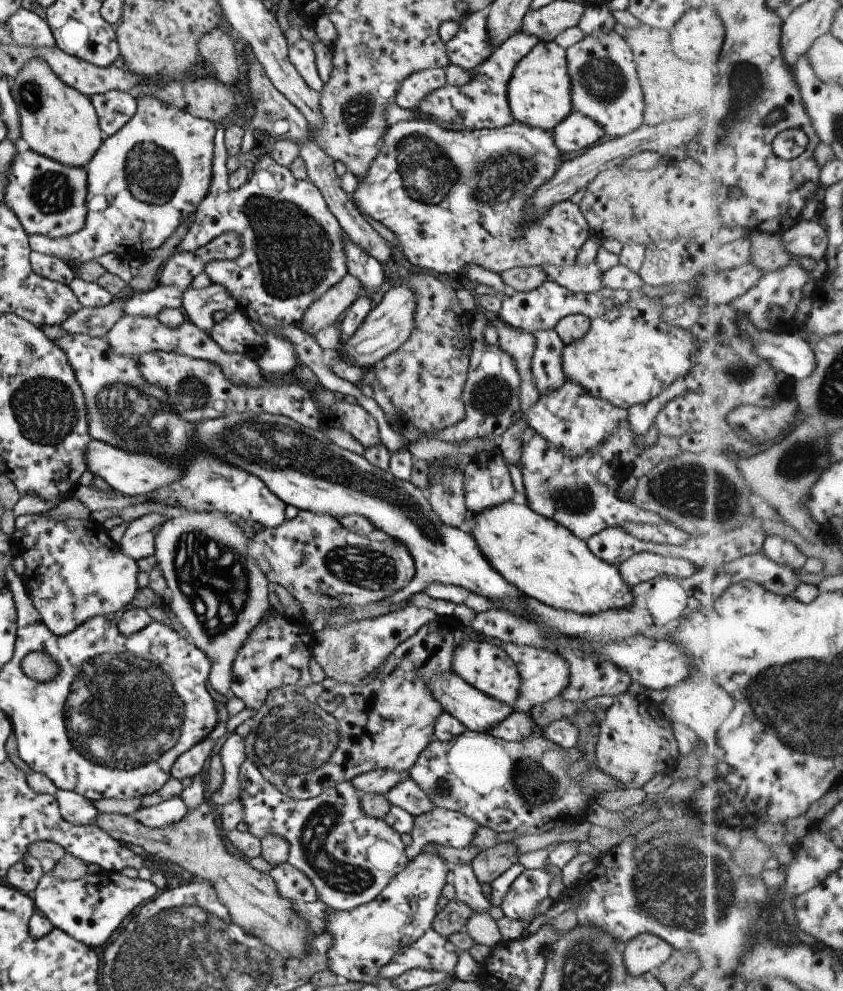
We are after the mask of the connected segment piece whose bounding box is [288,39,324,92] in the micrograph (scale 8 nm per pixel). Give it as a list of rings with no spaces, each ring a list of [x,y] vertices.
[[[300,39],[292,46],[288,46],[288,59],[292,62],[292,65],[309,88],[320,92],[324,82],[318,75],[314,58],[315,53],[312,44],[307,40]]]

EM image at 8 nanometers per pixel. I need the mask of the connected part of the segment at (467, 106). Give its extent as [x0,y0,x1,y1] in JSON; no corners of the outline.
[412,33,537,129]

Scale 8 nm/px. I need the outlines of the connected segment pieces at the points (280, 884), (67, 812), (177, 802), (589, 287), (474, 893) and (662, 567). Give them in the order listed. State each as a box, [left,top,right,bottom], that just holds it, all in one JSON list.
[[267,862,318,903],[53,789,99,825],[130,797,187,829],[541,262,603,293],[449,864,491,914],[618,551,696,587]]

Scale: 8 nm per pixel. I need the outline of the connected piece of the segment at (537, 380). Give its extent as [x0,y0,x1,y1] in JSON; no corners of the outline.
[530,329,567,395]

